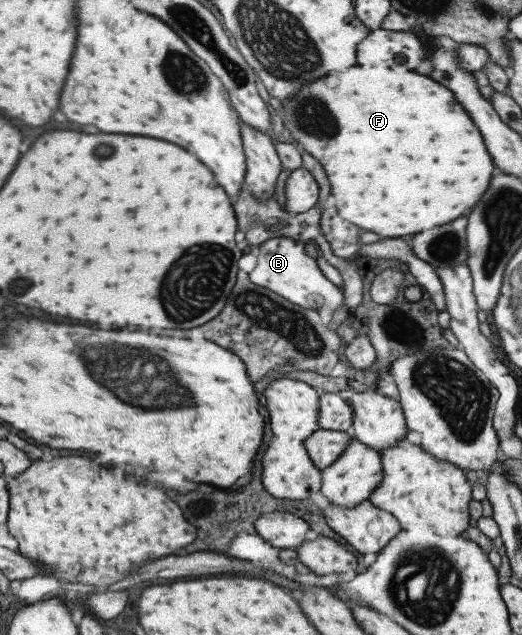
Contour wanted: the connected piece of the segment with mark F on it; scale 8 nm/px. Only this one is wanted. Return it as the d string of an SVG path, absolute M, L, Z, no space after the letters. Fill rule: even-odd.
M354 65L342 73L332 73L332 75L320 77L320 79L316 78L299 87L291 96L281 101L281 110L278 111L278 114L282 120L282 127L290 133L297 151L306 151L322 165L322 169L328 177L328 183L330 183L332 197L336 199L334 207L336 207L338 215L342 219L354 223L360 230L372 231L380 238L407 238L402 235L414 235L424 229L432 229L432 225L434 227L444 225L444 221L448 223L448 221L460 217L466 209L470 209L478 201L478 197L482 195L482 191L488 185L490 173L497 171L492 169L493 163L490 161L491 157L488 157L488 153L486 153L480 133L476 131L476 127L472 125L468 115L460 109L460 105L454 103L452 92L448 91L444 85L430 79L423 71L404 70L402 73L396 73L390 69L380 71L374 67L364 69L360 65Z

